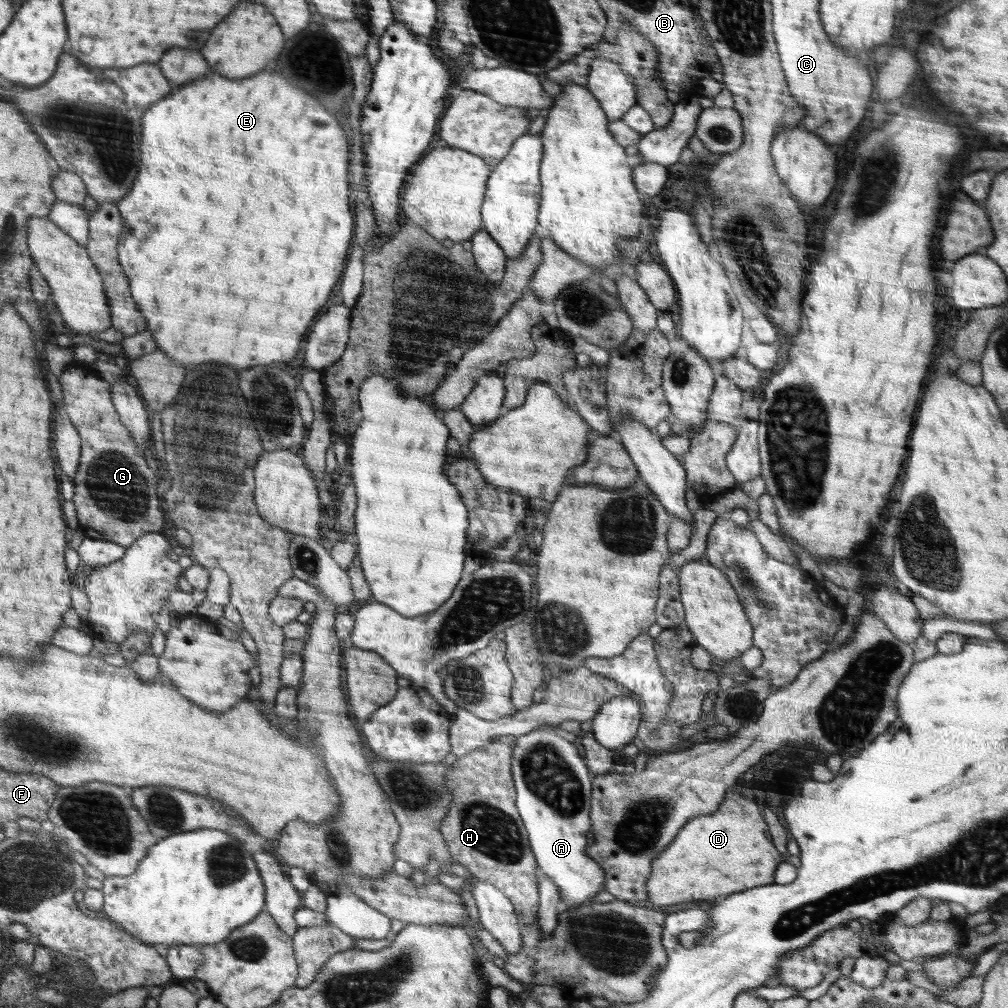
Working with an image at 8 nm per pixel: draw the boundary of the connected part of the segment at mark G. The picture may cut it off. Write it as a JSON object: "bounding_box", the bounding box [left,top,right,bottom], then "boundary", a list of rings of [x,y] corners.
{"bounding_box":[60,364,164,548],"boundary":[[[87,364],[71,365],[60,378],[62,396],[64,396],[64,410],[72,424],[76,426],[82,438],[82,454],[80,466],[74,476],[76,494],[72,498],[78,514],[78,529],[89,539],[110,541],[128,548],[136,540],[148,532],[159,532],[164,524],[160,502],[156,496],[159,478],[146,466],[144,454],[140,452],[130,431],[123,425],[119,414],[114,412],[114,400],[111,398],[111,383],[102,380],[94,374],[92,366]]]}

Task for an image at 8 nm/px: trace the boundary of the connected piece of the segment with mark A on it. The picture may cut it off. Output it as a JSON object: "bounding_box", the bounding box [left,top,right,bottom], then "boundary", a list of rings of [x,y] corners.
{"bounding_box":[512,726,604,909],"boundary":[[[542,726],[542,730],[534,730],[532,734],[524,734],[516,738],[516,747],[514,754],[512,754],[512,774],[516,774],[514,778],[515,782],[515,791],[518,793],[516,796],[516,806],[520,806],[520,815],[523,819],[523,825],[527,830],[527,837],[529,838],[529,843],[531,846],[532,852],[535,854],[535,859],[539,863],[538,873],[544,874],[548,878],[551,878],[555,885],[558,887],[558,890],[561,892],[561,904],[562,909],[571,909],[580,905],[592,904],[590,901],[595,894],[598,894],[603,890],[604,874],[603,867],[599,865],[598,862],[590,859],[588,857],[588,838],[586,838],[586,832],[590,830],[590,819],[591,819],[591,810],[590,810],[590,772],[586,768],[587,764],[584,764],[582,758],[578,758],[578,750],[568,742],[568,740],[562,740],[560,736],[556,736],[555,730],[556,726]]]}

